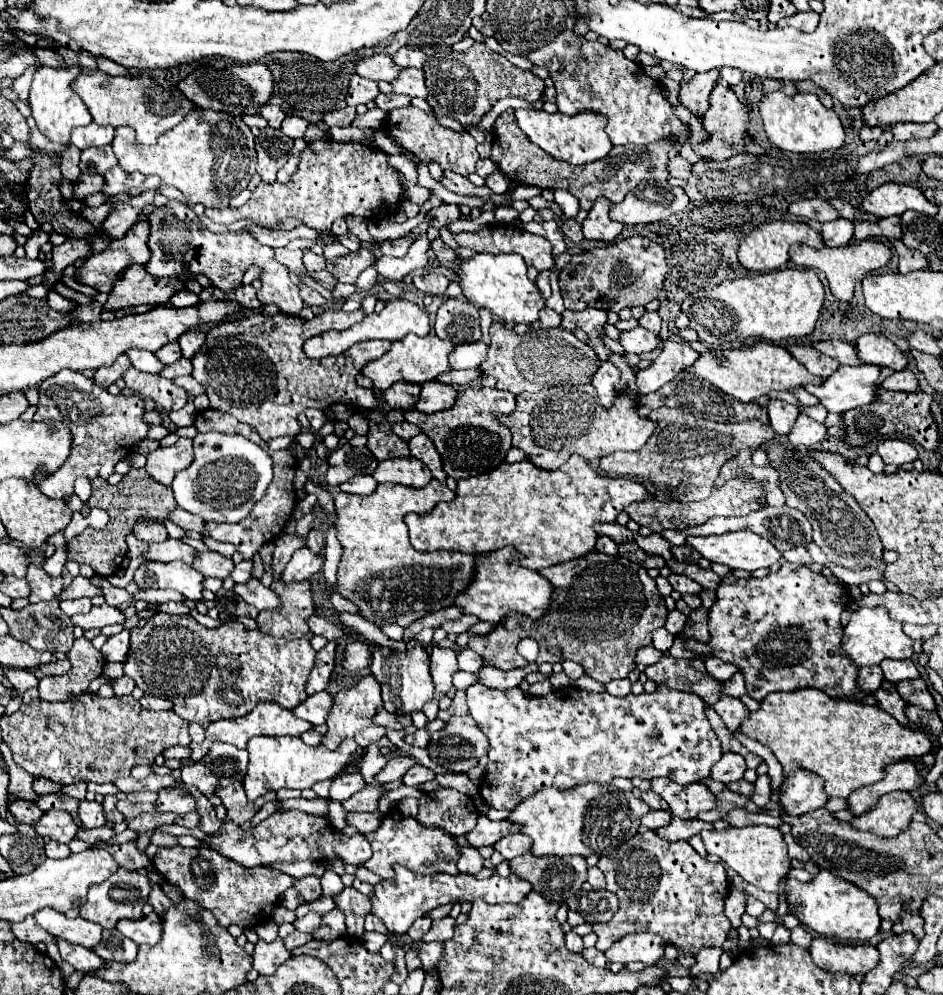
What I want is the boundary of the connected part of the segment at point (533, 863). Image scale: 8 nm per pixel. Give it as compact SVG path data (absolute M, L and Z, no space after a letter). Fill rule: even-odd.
M532 853L520 855L516 859L510 861L510 869L514 875L518 875L520 879L528 881L532 885L532 889L536 893L540 893L546 901L554 901L554 903L564 903L568 897L576 895L576 891L582 887L582 883L586 881L586 859L580 855L566 855L566 857L536 857Z

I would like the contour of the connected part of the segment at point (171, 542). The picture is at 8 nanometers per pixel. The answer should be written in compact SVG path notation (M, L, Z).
M166 539L164 543L150 543L142 555L144 559L148 561L176 561L176 559L182 559L184 563L192 563L194 559L194 549L178 539Z

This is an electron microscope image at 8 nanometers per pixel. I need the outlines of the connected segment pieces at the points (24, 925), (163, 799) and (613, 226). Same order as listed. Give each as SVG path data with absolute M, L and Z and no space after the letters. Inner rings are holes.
M30 917L30 919L24 919L24 921L20 921L20 923L14 923L12 925L12 933L14 933L14 937L18 939L18 941L28 941L28 943L38 943L38 941L42 941L42 943L46 943L46 955L48 957L52 957L54 959L56 965L61 966L62 972L65 977L71 976L76 970L74 967L67 965L63 962L60 957L60 953L58 953L58 949L56 949L56 945L54 945L54 937L50 935L50 933L44 933L40 927L38 927L38 923L36 923L36 919L34 917Z
M166 787L166 789L158 791L156 809L158 809L160 813L172 811L172 813L176 813L176 815L186 815L186 813L190 813L190 811L196 809L196 803L194 803L194 797L190 797L188 793L182 793L182 791L178 791L178 789Z
M598 199L594 203L594 207L588 211L586 219L582 221L582 231L584 231L584 239L596 239L596 241L614 241L620 231L622 231L622 223L614 223L608 217L610 211L608 199Z

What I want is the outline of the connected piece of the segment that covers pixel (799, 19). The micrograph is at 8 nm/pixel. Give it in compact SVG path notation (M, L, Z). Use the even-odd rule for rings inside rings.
M808 11L808 13L796 13L796 15L792 15L792 17L780 19L778 25L780 25L780 27L796 27L796 29L800 29L800 31L804 31L804 33L810 33L810 31L814 31L814 29L818 27L818 19L820 19L818 13Z

